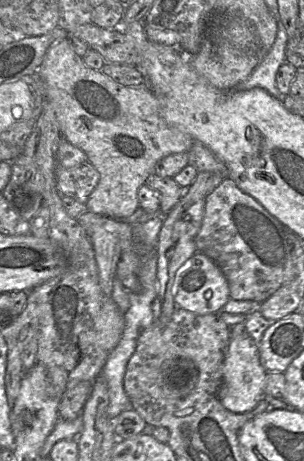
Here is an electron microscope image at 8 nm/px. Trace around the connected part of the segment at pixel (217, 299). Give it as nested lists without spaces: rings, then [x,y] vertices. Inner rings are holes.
[[[196,252],[176,273],[174,299],[177,307],[197,315],[219,313],[230,299],[229,284],[209,257]]]

